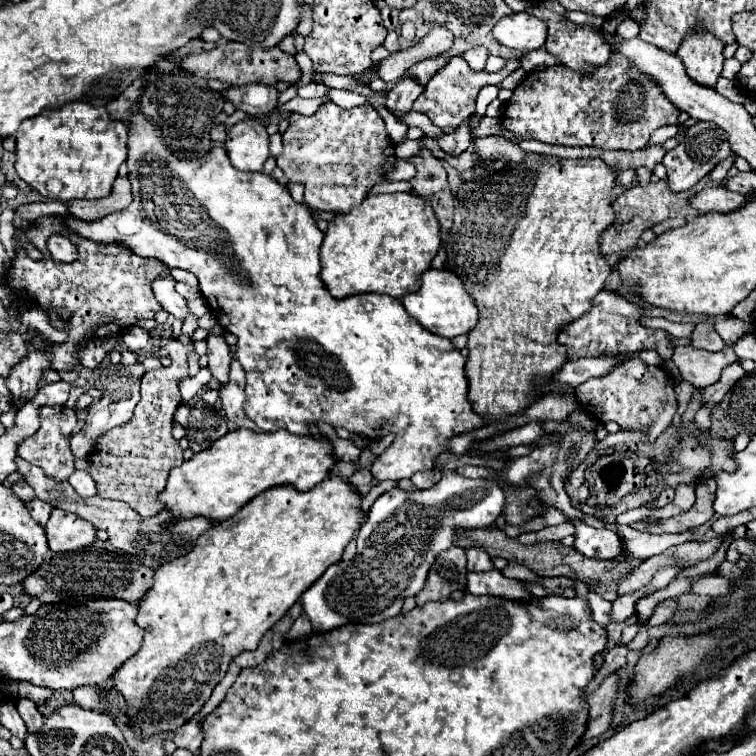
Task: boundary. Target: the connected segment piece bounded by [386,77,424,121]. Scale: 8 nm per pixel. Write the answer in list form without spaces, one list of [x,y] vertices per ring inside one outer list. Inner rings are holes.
[[[404,77],[400,83],[394,85],[392,91],[386,93],[386,109],[402,121],[402,115],[412,111],[412,105],[422,91],[424,87],[418,85],[412,77]]]

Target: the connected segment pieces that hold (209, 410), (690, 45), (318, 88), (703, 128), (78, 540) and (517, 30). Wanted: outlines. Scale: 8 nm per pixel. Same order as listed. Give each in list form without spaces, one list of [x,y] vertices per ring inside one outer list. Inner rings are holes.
[[[194,397],[192,401],[184,403],[180,411],[184,415],[182,425],[186,429],[186,439],[190,441],[190,449],[194,453],[208,449],[212,441],[224,437],[230,431],[220,403],[208,405],[200,397]]]
[[[694,29],[684,37],[676,53],[684,61],[688,75],[696,83],[704,87],[714,87],[722,73],[722,49],[724,43],[716,35],[708,33],[706,29]]]
[[[310,82],[306,85],[299,87],[297,90],[297,95],[305,99],[322,97],[325,95],[328,89],[330,88],[326,87],[325,85]]]
[[[696,123],[688,129],[684,141],[666,153],[664,157],[664,167],[668,171],[666,175],[666,181],[668,181],[668,187],[674,191],[674,193],[682,193],[682,191],[688,191],[690,187],[694,187],[702,177],[706,177],[716,165],[720,159],[728,157],[732,153],[730,149],[730,143],[728,143],[728,137],[724,131],[720,131],[716,125],[712,123]]]
[[[54,509],[46,523],[46,535],[50,549],[56,553],[64,553],[90,547],[96,539],[96,529],[74,513]]]
[[[512,13],[500,19],[494,27],[494,37],[510,49],[518,51],[534,51],[540,49],[546,41],[548,27],[542,19],[532,13]]]

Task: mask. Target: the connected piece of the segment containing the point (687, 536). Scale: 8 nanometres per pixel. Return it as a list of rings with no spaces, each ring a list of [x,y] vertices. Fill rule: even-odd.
[[[620,525],[620,535],[622,535],[624,547],[626,547],[626,559],[632,559],[632,557],[648,559],[652,555],[664,553],[672,545],[680,545],[680,543],[694,539],[692,531],[684,531],[680,535],[648,535],[648,533],[640,533],[628,525]]]

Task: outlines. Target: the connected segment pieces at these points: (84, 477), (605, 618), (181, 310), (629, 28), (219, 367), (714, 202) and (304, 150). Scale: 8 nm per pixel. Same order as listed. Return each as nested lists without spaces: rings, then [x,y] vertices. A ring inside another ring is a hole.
[[[76,471],[72,473],[72,477],[68,477],[68,483],[76,489],[76,493],[84,499],[88,497],[94,497],[96,495],[96,483],[94,479],[86,473],[86,471]]]
[[[588,591],[588,603],[592,607],[592,617],[596,623],[600,625],[608,625],[610,623],[610,609],[612,609],[612,603],[606,601],[604,597],[600,597],[598,593],[594,591]]]
[[[168,275],[168,277],[158,277],[154,283],[152,283],[152,291],[158,299],[158,303],[174,317],[180,317],[180,319],[186,319],[188,317],[188,307],[186,307],[186,299],[180,297],[174,289],[174,279]]]
[[[624,19],[624,21],[618,25],[616,35],[618,35],[618,41],[620,41],[620,39],[636,37],[636,35],[638,35],[638,25],[636,25],[634,21],[630,21],[630,19]]]
[[[208,337],[208,369],[214,379],[220,381],[220,387],[228,383],[228,369],[230,369],[232,353],[224,337]]]
[[[712,187],[712,189],[702,189],[700,193],[696,193],[690,199],[690,205],[694,209],[698,209],[700,213],[710,213],[710,211],[730,213],[734,209],[740,209],[740,205],[744,205],[744,201],[746,201],[746,197],[740,193],[734,193],[724,187]]]
[[[334,103],[324,105],[318,113],[312,117],[304,117],[300,113],[294,113],[288,119],[288,129],[282,133],[284,151],[276,157],[276,165],[284,171],[284,175],[292,183],[304,185],[304,201],[318,211],[330,211],[330,213],[348,213],[354,205],[360,205],[362,199],[368,195],[370,187],[382,181],[380,163],[394,155],[394,145],[390,143],[390,137],[386,133],[382,117],[376,113],[370,105],[360,105],[354,109],[342,109]]]

